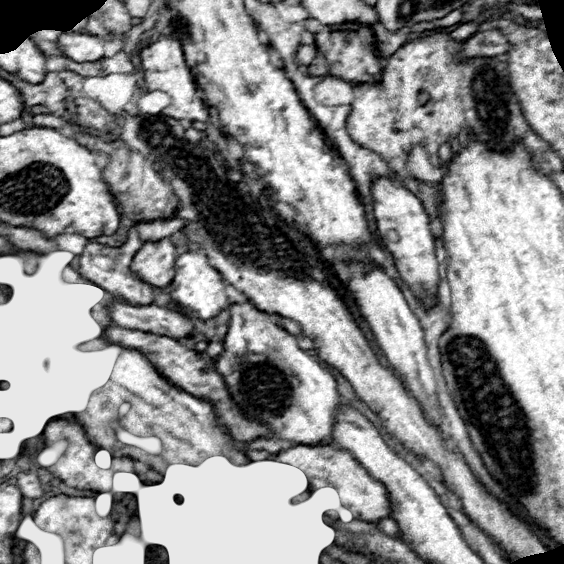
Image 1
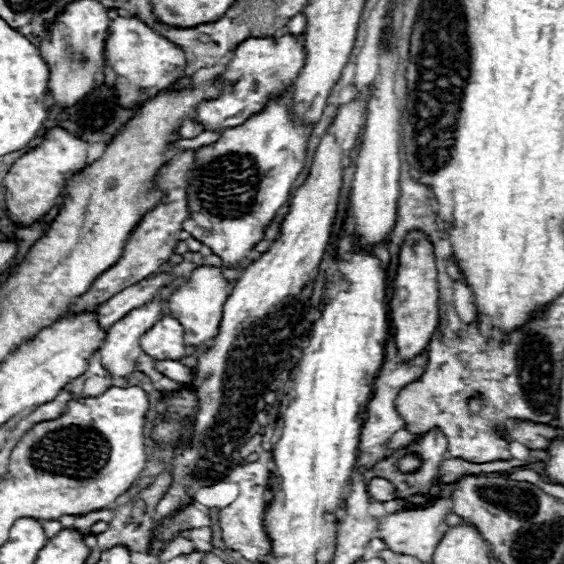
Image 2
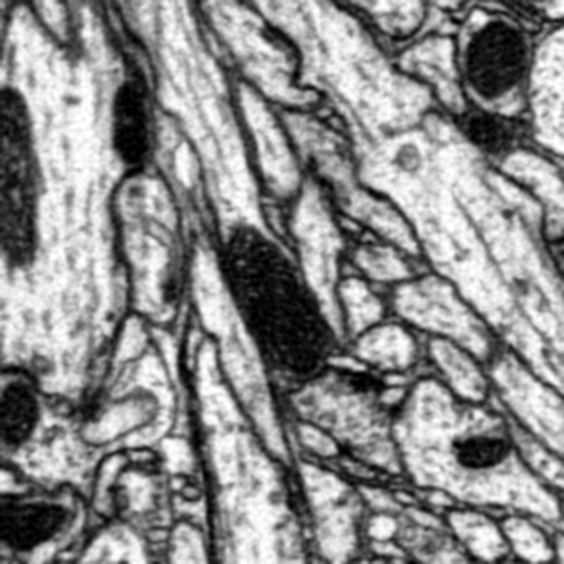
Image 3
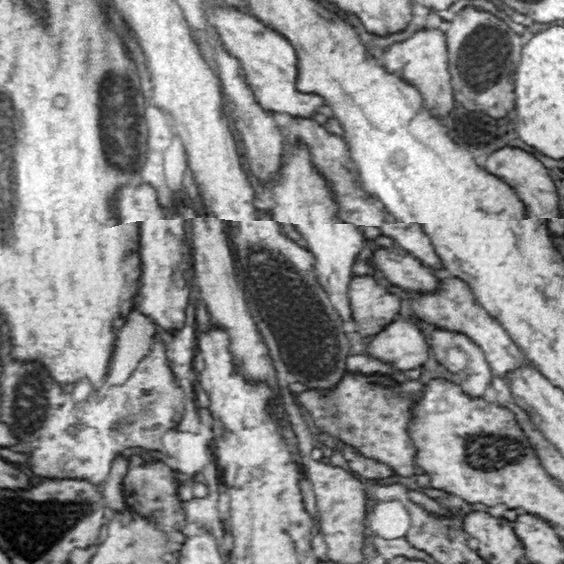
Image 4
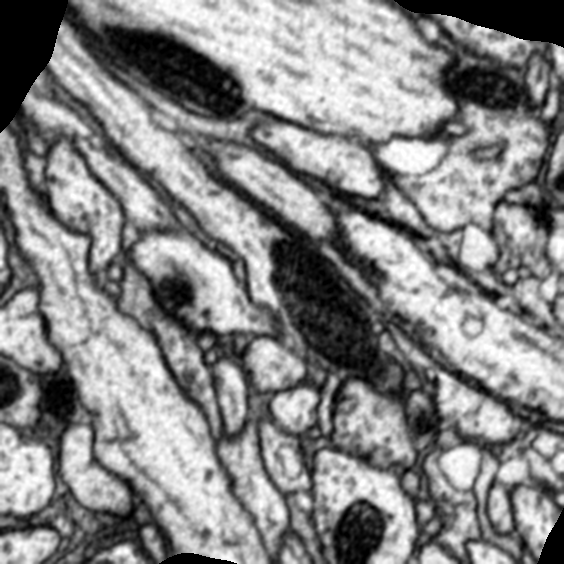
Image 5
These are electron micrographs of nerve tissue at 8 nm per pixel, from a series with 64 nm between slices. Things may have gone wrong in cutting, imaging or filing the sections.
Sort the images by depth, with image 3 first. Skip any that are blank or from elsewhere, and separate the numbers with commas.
3, 4, 5, 1, 2

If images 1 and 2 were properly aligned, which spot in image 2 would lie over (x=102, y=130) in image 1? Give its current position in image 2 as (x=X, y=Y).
(x=161, y=485)

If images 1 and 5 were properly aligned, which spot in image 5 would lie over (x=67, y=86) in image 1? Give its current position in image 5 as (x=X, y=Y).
(x=462, y=511)

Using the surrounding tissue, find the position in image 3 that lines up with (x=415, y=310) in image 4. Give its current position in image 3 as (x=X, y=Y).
(x=405, y=311)

